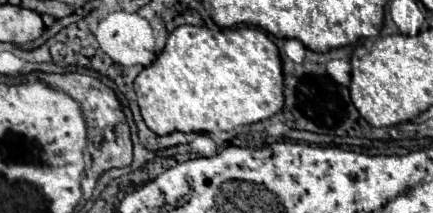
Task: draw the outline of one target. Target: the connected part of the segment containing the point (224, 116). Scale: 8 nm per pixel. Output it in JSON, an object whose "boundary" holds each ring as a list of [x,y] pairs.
{"boundary":[[[178,26],[162,54],[140,72],[134,82],[138,96],[138,106],[146,126],[156,134],[170,132],[198,132],[198,134],[218,134],[228,132],[238,126],[248,126],[266,120],[282,110],[284,106],[284,78],[278,46],[260,28],[226,28],[212,32],[206,26]]]}

